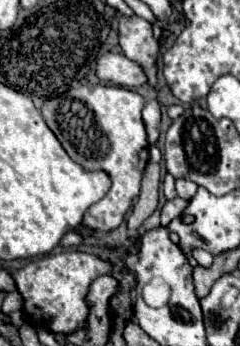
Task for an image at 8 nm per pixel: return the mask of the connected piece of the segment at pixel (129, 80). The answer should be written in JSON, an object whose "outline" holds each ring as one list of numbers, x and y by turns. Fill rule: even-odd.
{"outline":[[107,52,97,58,95,74,103,82,127,88,135,88,147,82,147,76,139,64,129,60,125,54,115,54,115,52]]}

